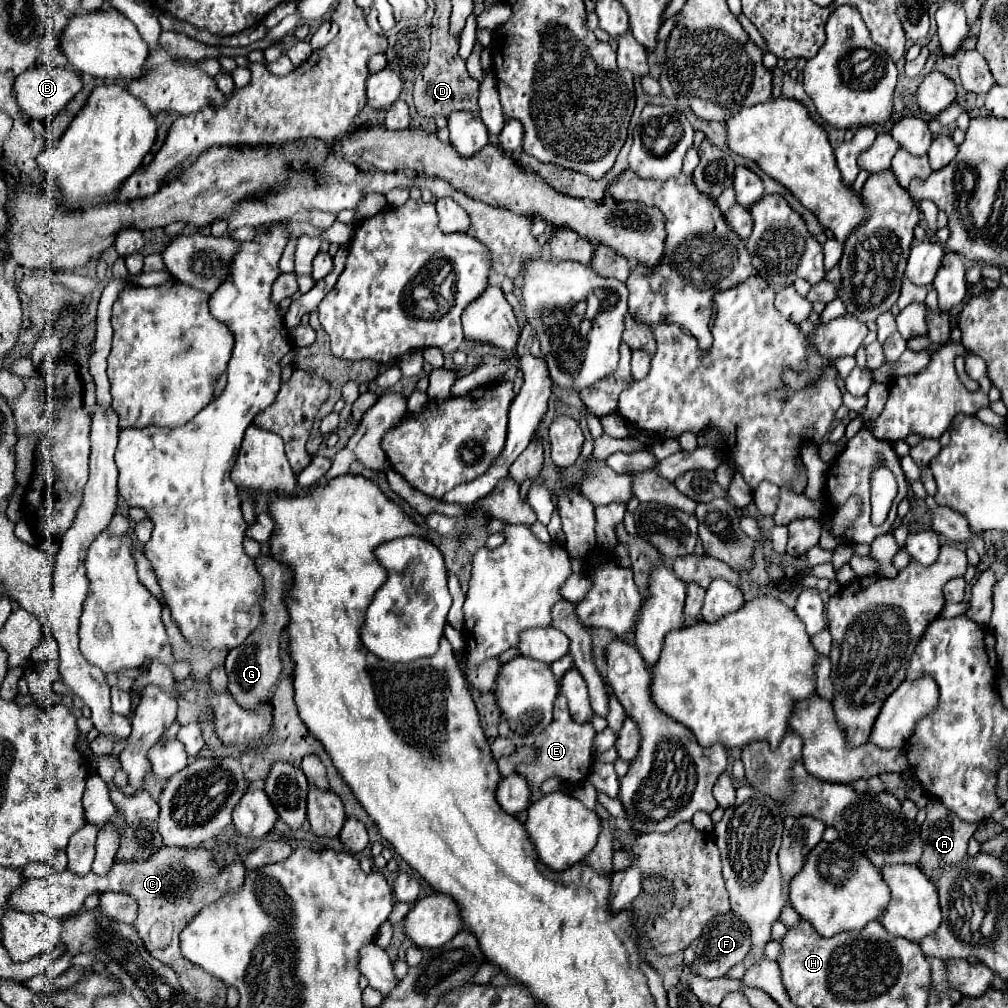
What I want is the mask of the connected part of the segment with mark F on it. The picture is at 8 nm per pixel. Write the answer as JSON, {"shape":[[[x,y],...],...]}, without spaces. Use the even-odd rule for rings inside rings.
{"shape":[[[730,911],[714,917],[712,925],[706,925],[702,937],[698,939],[694,953],[696,953],[696,959],[690,967],[692,975],[702,975],[706,979],[724,977],[734,965],[744,961],[746,955],[750,953],[750,929],[746,929],[746,921],[742,921],[740,917],[734,917]]]}

